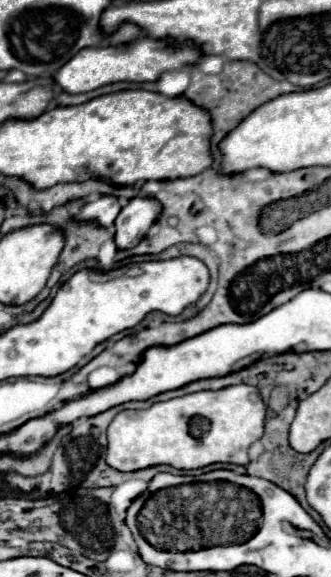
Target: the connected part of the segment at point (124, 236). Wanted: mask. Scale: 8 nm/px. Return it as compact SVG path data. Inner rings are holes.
M135 196L129 200L129 204L121 210L121 214L115 220L117 232L115 232L115 242L121 250L137 246L151 224L159 218L163 206L157 198L143 198Z

